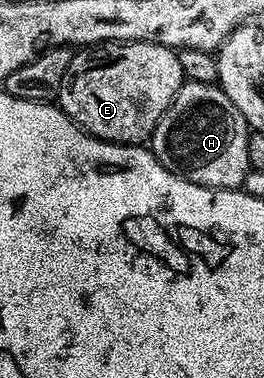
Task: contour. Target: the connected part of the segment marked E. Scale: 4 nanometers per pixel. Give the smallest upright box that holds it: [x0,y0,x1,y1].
[55,40,186,146]

